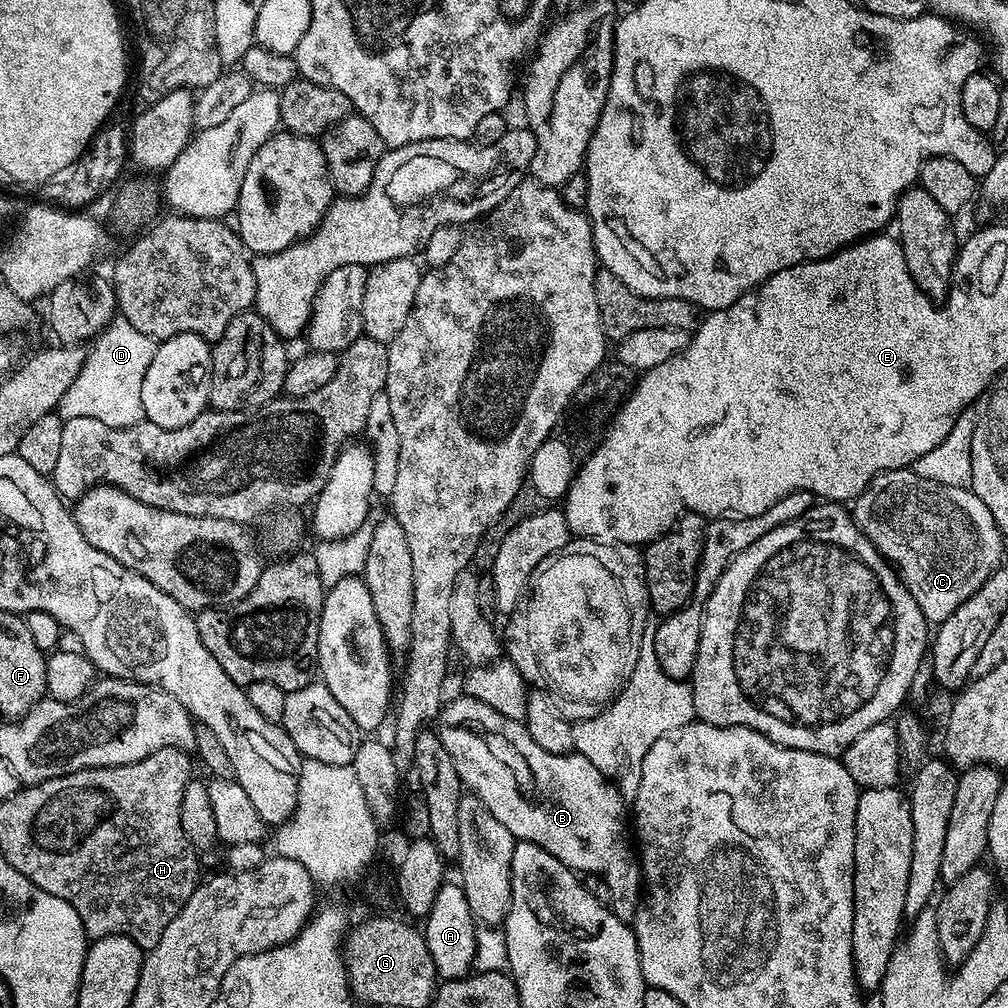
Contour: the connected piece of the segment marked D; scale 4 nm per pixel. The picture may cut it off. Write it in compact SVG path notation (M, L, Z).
M117 315L104 331L91 341L84 357L82 370L66 390L58 412L64 420L70 418L98 418L106 426L129 428L145 423L142 406L142 378L154 362L157 340L142 330L134 330L126 318Z

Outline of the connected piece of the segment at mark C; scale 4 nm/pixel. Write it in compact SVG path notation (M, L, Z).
M908 468L890 470L874 477L868 489L856 497L851 514L873 546L898 570L900 579L910 590L914 602L918 602L925 618L936 626L950 618L962 602L969 600L1006 556L1005 537L994 522L994 514L986 510L986 502L974 495L971 487L942 486L938 482L918 478L918 474Z

